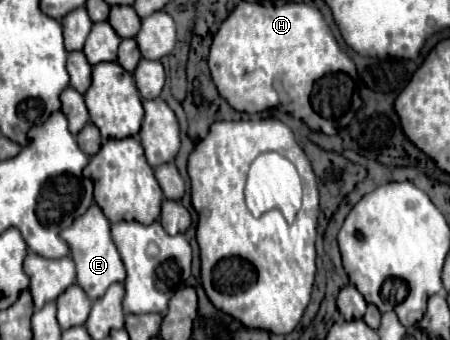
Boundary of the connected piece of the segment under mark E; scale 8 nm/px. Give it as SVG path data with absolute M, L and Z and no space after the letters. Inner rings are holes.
M91 205L83 215L79 215L79 219L75 219L75 223L71 223L71 227L63 229L59 233L59 237L71 249L71 257L77 265L77 285L83 287L83 291L87 293L87 297L91 301L99 299L111 283L125 281L125 267L123 267L123 261L117 253L117 247L111 239L109 221L97 205Z

